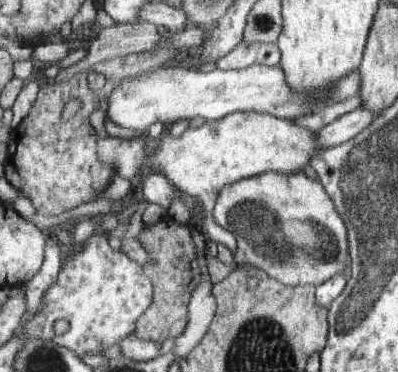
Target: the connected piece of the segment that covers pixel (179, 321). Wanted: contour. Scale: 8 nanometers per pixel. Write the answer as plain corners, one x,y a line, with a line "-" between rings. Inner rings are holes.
169,213
169,217
152,226
144,226
138,234
138,240
149,254
151,260
143,264
147,277
155,285
155,299
136,324
134,335
141,340
150,340
157,344
165,339
176,341
188,327
189,305
197,285
203,281
201,263
197,245
193,239
191,223
183,224

